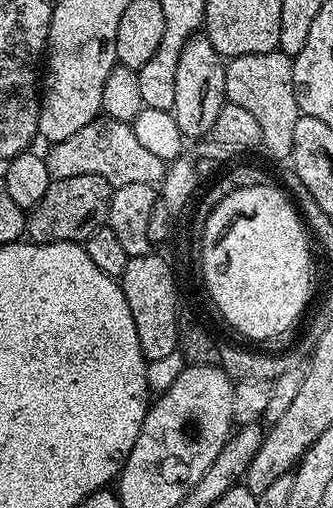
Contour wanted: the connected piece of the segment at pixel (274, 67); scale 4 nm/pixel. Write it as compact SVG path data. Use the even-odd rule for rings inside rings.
M277 48L270 52L233 58L225 65L224 71L227 101L238 104L238 108L246 108L246 112L251 112L254 120L258 120L263 149L268 149L272 154L291 155L294 124L298 124L301 115L294 92L292 58Z

